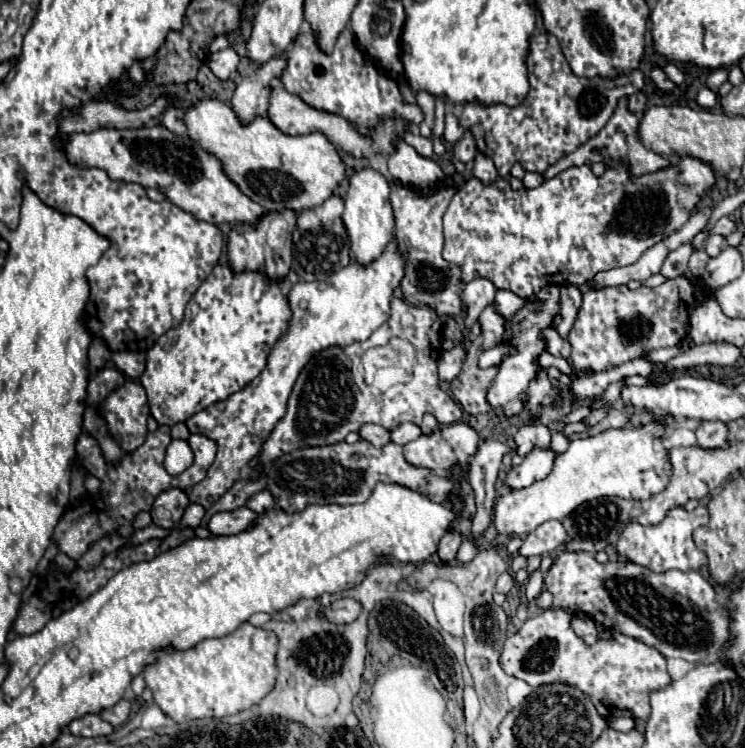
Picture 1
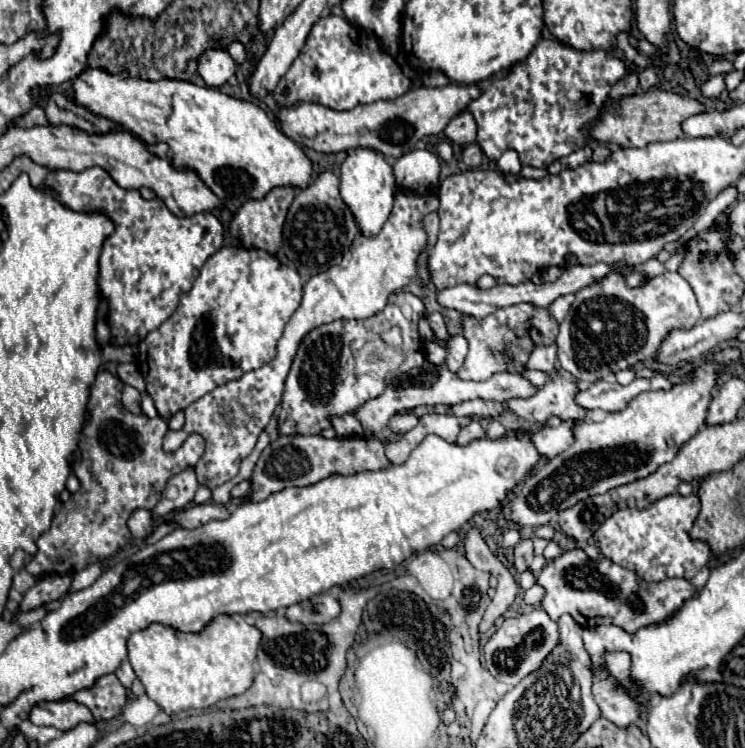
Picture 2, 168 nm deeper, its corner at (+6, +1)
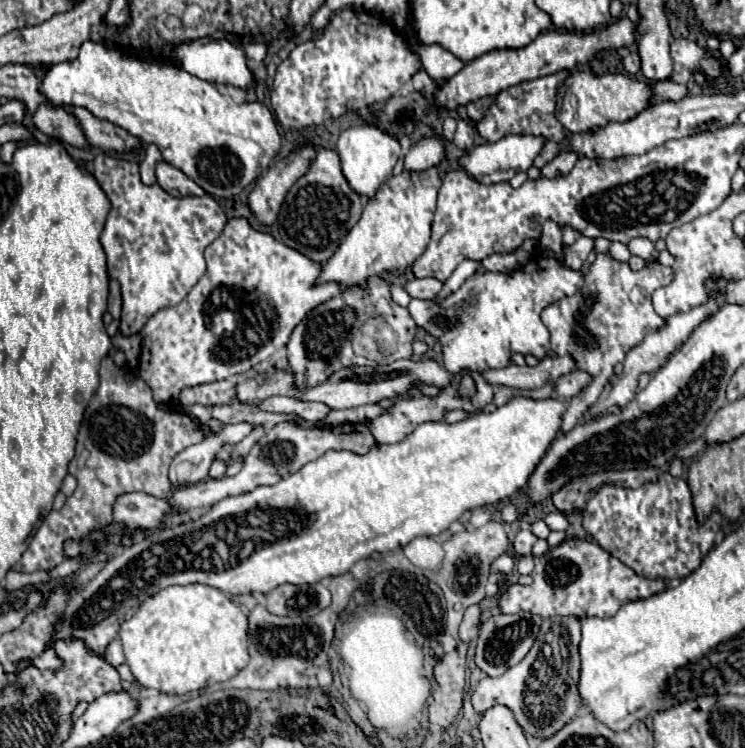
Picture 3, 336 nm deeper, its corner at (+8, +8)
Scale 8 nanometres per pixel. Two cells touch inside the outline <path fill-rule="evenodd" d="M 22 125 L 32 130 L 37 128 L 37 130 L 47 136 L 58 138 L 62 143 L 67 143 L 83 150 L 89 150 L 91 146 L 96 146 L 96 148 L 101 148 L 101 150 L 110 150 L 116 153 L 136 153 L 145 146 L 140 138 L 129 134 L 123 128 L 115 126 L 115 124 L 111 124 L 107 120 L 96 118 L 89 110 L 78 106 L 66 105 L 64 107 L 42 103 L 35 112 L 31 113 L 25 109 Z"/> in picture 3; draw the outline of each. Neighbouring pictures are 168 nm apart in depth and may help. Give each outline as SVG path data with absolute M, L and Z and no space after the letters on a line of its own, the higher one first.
M42 103L35 112L31 113L25 109L22 125L32 130L37 128L43 134L58 138L60 142L73 147L83 150L91 148L80 120L64 106Z
M66 105L64 108L71 110L80 120L81 128L84 129L85 137L92 147L96 146L101 150L110 150L116 153L136 153L145 146L140 138L107 120L96 118L85 108L71 105Z

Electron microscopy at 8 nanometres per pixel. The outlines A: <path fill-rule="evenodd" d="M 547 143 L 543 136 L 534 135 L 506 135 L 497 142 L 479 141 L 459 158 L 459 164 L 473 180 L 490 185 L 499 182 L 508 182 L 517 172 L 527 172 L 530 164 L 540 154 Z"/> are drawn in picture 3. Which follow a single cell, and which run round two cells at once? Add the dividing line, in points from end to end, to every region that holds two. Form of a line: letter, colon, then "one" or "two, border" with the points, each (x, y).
A: one

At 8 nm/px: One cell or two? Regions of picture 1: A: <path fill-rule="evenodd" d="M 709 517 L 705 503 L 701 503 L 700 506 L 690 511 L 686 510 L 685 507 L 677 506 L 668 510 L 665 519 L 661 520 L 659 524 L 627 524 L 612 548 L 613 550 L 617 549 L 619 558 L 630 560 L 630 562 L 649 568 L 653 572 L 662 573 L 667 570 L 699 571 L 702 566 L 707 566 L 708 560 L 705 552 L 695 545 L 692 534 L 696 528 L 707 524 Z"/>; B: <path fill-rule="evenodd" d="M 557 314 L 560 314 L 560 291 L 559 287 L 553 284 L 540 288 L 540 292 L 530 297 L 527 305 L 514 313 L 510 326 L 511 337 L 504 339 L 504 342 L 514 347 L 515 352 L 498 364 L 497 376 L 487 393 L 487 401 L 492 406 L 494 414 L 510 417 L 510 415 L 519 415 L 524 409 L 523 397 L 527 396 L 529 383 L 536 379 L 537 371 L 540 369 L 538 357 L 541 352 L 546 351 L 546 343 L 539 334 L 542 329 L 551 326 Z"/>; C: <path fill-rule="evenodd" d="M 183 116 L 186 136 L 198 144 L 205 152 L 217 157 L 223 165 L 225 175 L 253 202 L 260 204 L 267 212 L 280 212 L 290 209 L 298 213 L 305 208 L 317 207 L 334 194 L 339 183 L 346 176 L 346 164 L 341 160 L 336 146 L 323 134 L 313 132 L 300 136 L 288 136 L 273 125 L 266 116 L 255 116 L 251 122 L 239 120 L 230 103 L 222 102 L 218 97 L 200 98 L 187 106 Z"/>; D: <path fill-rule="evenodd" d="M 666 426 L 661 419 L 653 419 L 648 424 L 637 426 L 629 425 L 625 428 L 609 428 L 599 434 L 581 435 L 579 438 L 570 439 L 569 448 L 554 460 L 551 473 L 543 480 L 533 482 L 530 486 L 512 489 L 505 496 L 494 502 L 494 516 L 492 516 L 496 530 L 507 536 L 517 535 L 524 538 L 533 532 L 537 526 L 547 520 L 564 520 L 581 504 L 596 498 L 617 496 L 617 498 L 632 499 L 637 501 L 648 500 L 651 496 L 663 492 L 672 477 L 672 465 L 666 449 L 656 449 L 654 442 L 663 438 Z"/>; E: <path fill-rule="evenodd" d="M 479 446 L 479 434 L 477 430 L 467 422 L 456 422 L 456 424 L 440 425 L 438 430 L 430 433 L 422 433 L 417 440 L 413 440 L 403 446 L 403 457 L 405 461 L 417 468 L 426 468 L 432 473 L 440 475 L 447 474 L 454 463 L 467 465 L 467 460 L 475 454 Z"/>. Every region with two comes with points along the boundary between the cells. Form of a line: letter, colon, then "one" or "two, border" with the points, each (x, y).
A: one
B: one
C: one
D: one
E: one

